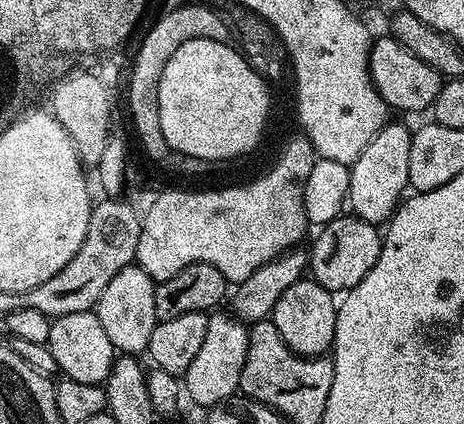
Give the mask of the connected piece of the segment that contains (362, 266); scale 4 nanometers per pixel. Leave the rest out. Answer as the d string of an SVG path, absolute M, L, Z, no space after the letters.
M342 215L336 217L330 225L320 226L318 233L321 234L314 239L313 249L308 252L312 280L334 295L354 289L363 279L363 275L367 275L367 271L375 267L375 259L379 259L382 230L358 217Z

